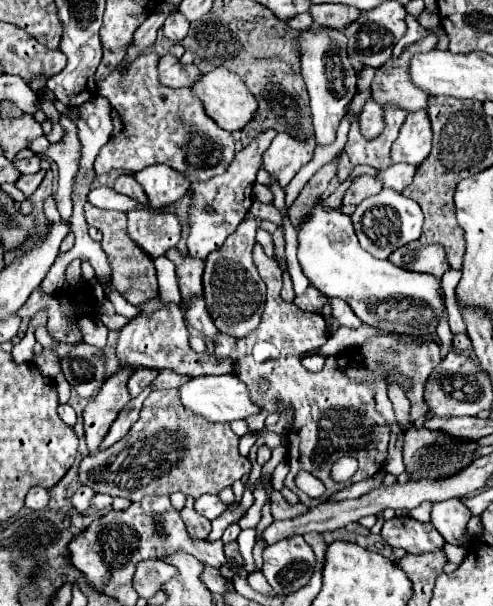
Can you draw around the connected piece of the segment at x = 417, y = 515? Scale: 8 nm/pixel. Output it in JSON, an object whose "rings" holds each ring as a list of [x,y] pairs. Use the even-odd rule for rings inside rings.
{"rings":[[[422,502],[418,508],[408,510],[408,516],[412,516],[418,522],[430,522],[430,502]]]}

